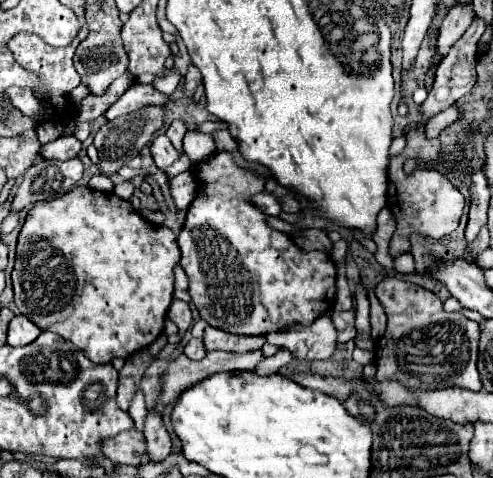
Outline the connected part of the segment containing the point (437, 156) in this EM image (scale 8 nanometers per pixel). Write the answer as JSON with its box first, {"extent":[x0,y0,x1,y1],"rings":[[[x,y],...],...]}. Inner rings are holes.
{"extent":[402,128,442,162],"rings":[[[424,128],[414,130],[414,134],[406,134],[406,140],[408,140],[408,144],[406,144],[404,152],[402,152],[404,160],[408,160],[408,158],[418,158],[418,160],[426,160],[426,162],[442,160],[440,140],[438,138],[428,140],[424,136]]]}

